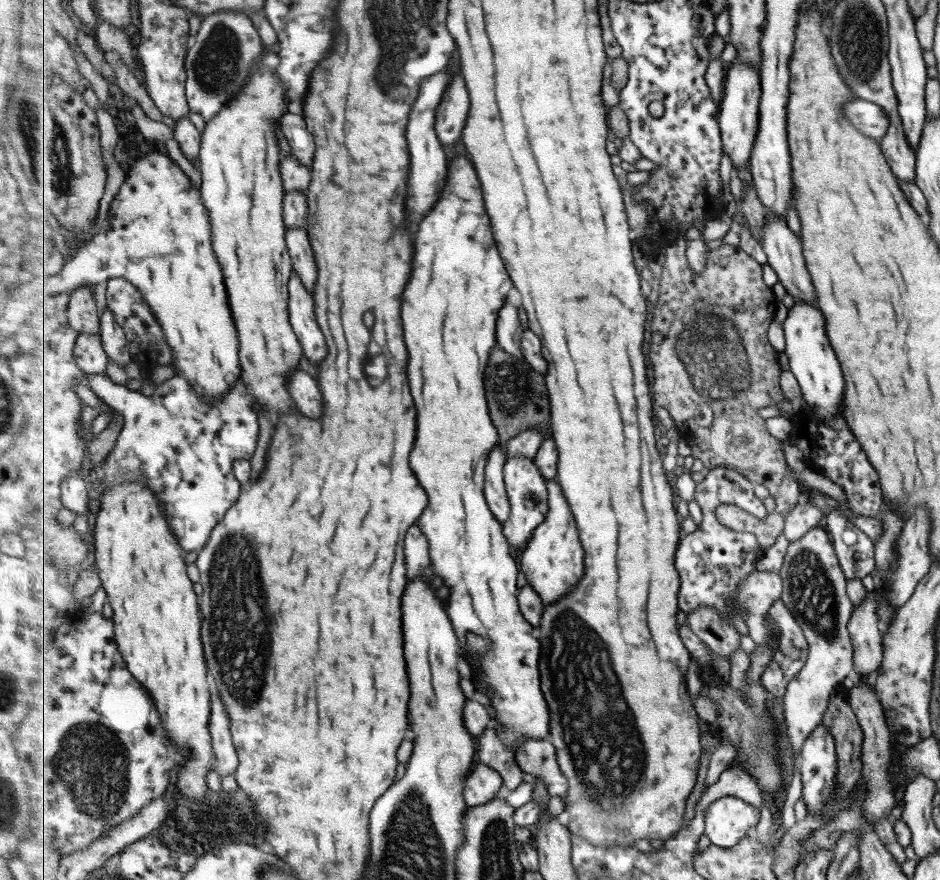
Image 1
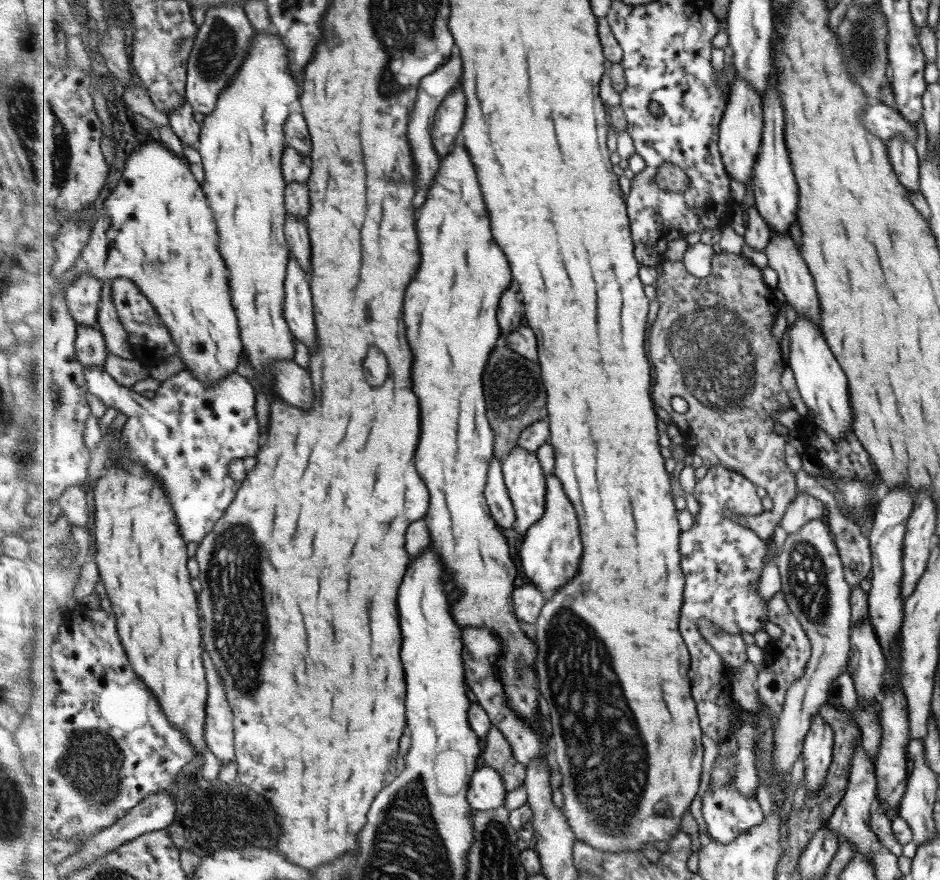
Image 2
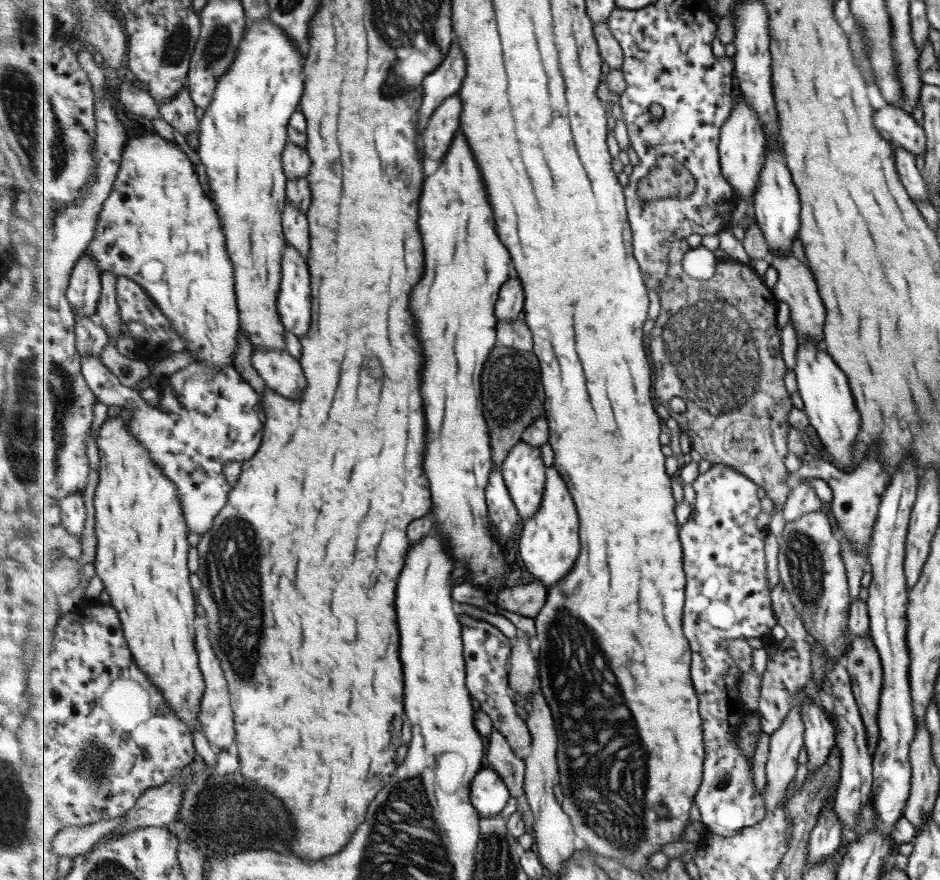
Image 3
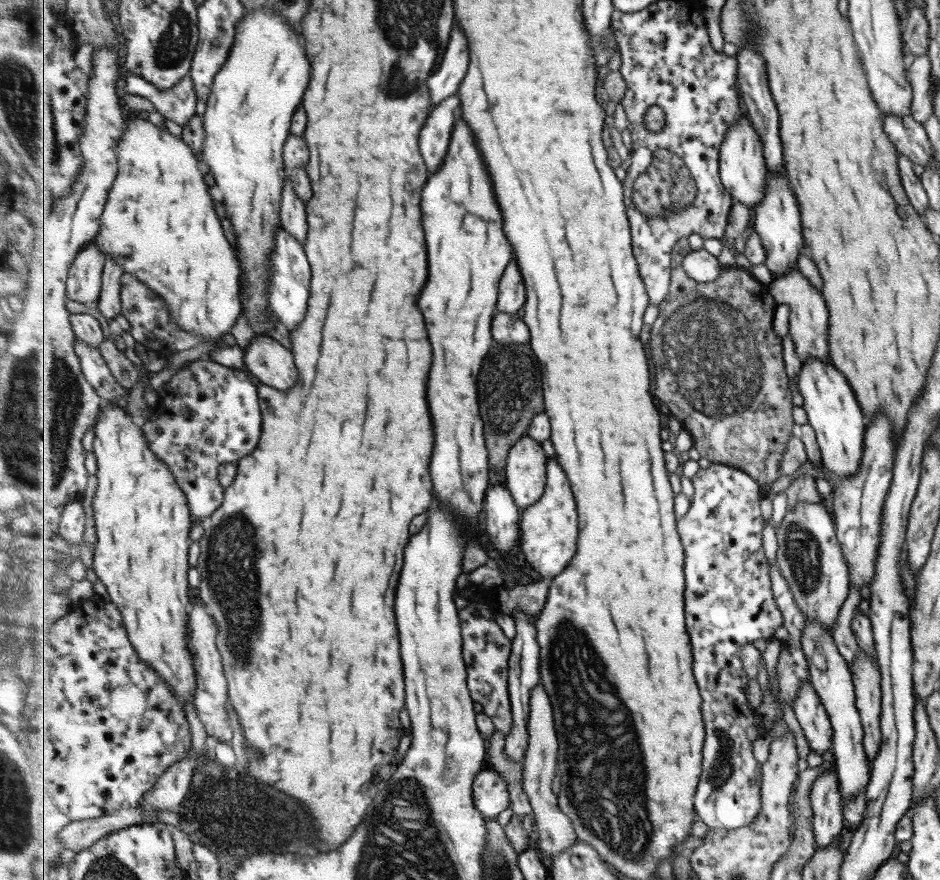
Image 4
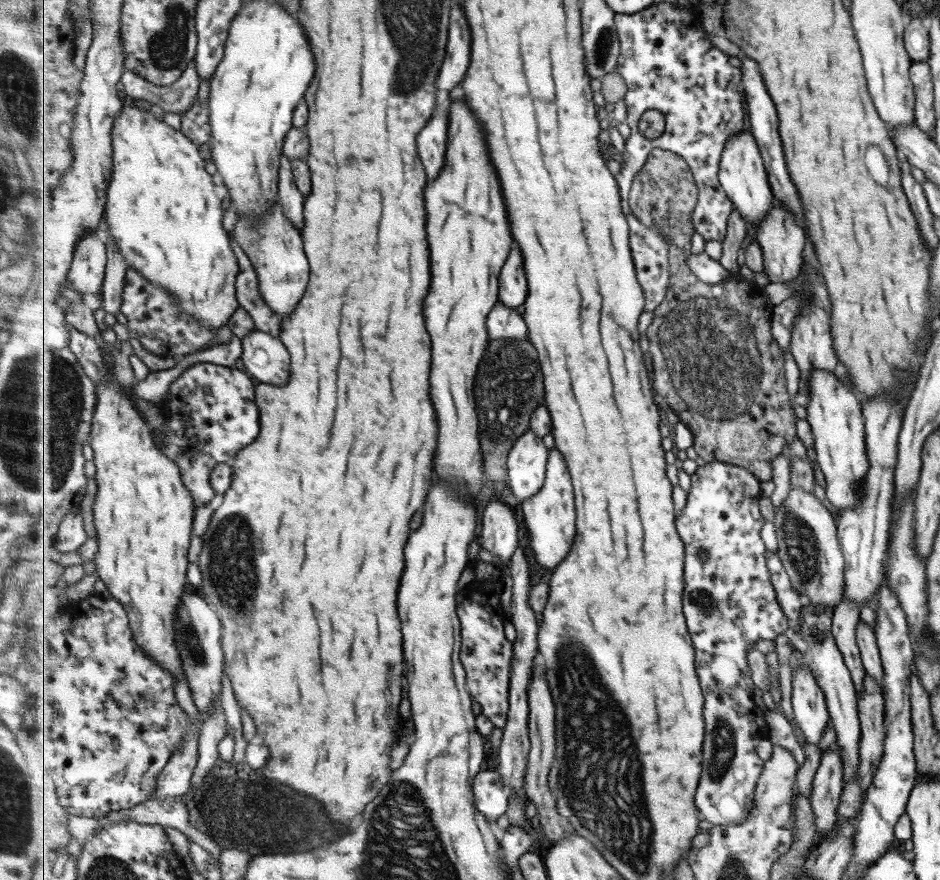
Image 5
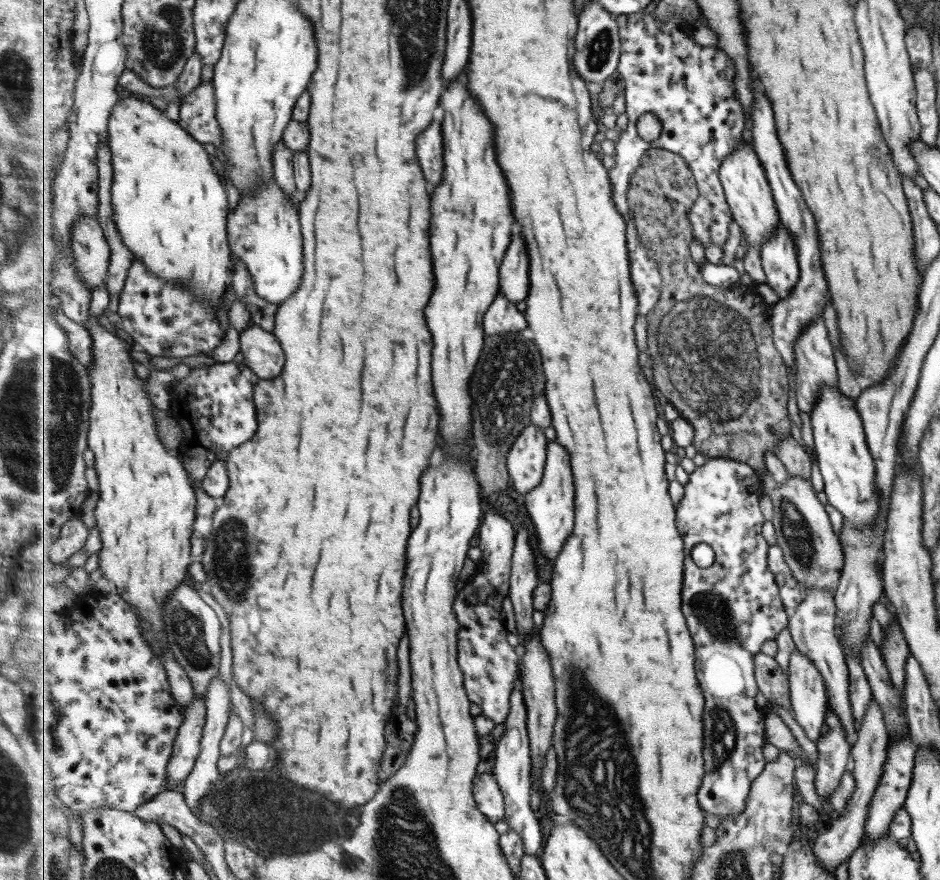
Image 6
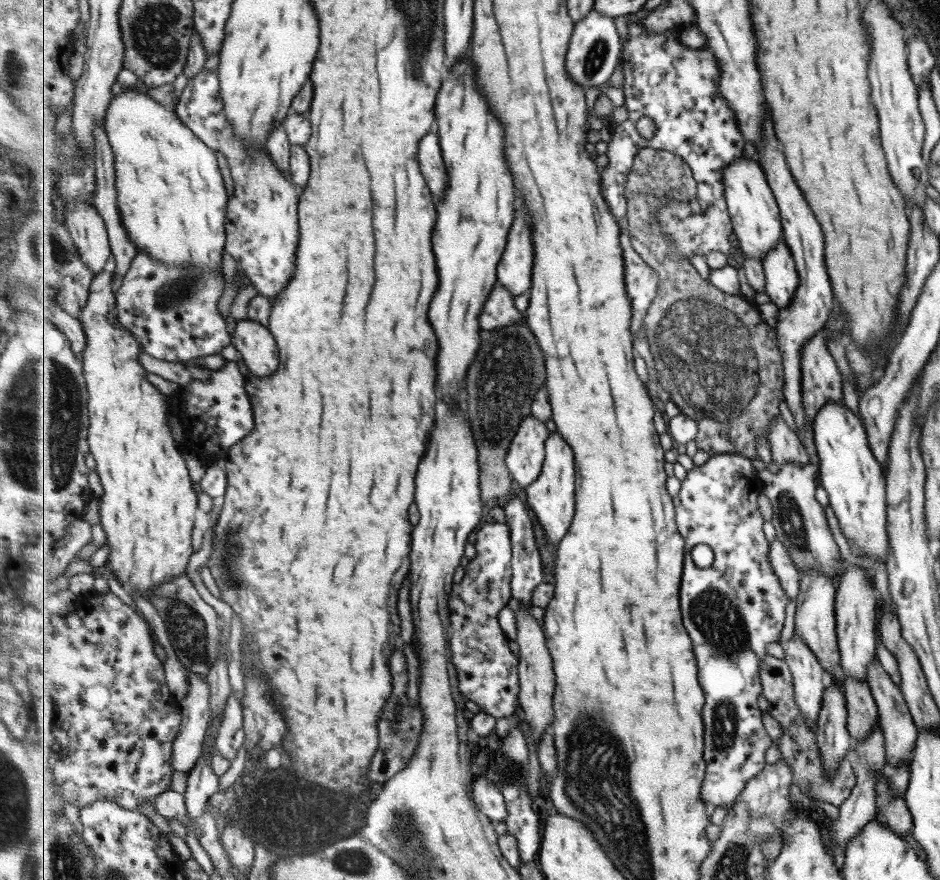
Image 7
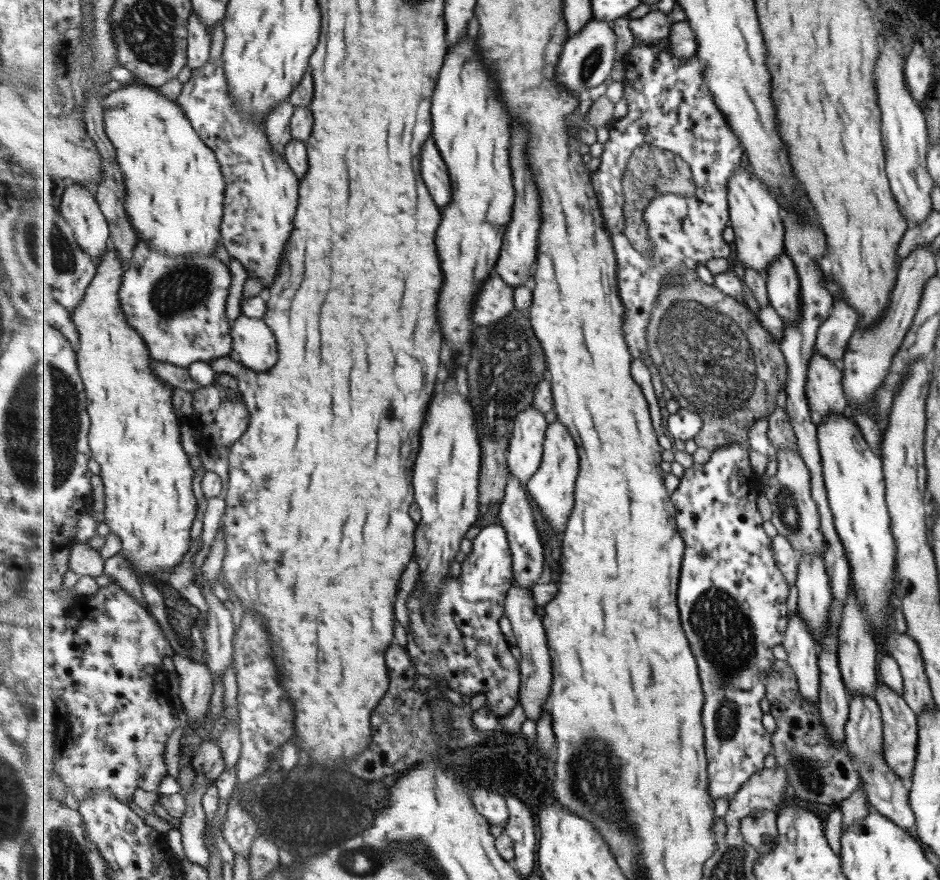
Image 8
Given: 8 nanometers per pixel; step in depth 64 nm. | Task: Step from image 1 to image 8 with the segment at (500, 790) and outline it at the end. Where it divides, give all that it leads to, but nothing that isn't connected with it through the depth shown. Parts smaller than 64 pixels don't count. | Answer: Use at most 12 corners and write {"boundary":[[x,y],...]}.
{"boundary":[[489,788],[472,796],[477,811],[493,826],[508,823],[505,797]]}

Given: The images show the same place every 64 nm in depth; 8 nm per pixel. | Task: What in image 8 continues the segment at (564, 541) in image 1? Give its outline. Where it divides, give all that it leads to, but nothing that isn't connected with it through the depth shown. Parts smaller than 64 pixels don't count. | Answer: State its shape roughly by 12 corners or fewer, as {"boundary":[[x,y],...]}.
{"boundary":[[556,420],[544,460],[526,483],[554,530],[576,506],[580,448]]}

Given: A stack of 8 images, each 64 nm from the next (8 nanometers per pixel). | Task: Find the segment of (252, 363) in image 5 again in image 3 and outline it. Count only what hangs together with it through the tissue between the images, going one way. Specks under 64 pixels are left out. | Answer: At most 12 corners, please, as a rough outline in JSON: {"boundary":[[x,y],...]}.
{"boundary":[[258,346],[253,366],[281,396],[301,398],[308,380],[286,350]]}

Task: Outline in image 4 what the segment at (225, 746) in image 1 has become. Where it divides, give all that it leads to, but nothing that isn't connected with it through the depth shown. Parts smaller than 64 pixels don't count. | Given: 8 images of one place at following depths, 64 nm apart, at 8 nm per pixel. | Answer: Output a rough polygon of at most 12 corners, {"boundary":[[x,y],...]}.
{"boundary":[[194,601],[188,624],[194,704],[216,742],[233,740],[217,626]]}

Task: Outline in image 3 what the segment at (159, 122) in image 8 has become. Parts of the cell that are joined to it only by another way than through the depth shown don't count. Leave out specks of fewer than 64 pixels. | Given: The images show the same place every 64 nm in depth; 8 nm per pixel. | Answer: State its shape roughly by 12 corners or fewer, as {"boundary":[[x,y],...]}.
{"boundary":[[141,121],[86,254],[143,285],[197,362],[240,350],[224,225]]}

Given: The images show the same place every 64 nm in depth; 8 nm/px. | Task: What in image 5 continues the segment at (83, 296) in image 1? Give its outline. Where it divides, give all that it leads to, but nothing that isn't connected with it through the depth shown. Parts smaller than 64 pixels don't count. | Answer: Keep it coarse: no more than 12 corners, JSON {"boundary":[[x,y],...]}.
{"boundary":[[98,229],[77,243],[68,282],[81,295],[102,293],[107,246]]}

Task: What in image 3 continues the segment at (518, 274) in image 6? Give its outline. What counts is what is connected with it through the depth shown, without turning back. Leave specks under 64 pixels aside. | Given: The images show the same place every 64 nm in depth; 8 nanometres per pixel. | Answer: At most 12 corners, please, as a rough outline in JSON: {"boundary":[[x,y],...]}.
{"boundary":[[513,270],[497,300],[497,319],[517,321],[526,294]]}

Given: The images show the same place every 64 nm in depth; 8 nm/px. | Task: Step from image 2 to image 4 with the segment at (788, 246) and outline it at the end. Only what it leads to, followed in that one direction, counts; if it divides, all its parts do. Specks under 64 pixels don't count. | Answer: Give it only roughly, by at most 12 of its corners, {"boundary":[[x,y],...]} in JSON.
{"boundary":[[799,266],[769,284],[800,362],[831,364],[823,298]]}

